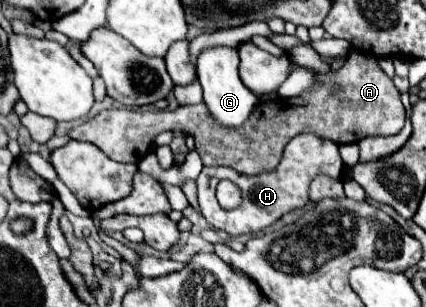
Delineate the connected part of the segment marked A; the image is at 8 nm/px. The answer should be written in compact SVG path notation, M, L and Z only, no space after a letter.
M353 50L345 66L331 74L319 74L323 84L337 84L341 90L333 92L327 86L305 90L297 98L275 98L257 104L245 126L229 130L213 122L205 104L179 106L173 112L139 112L139 110L103 110L83 126L69 132L73 140L91 142L101 148L111 160L139 162L155 148L157 134L165 130L183 130L195 138L195 148L203 166L229 166L241 174L261 174L275 170L283 148L291 138L311 132L338 145L356 143L370 136L397 134L405 124L405 108L401 94L393 80L381 70L375 56Z

